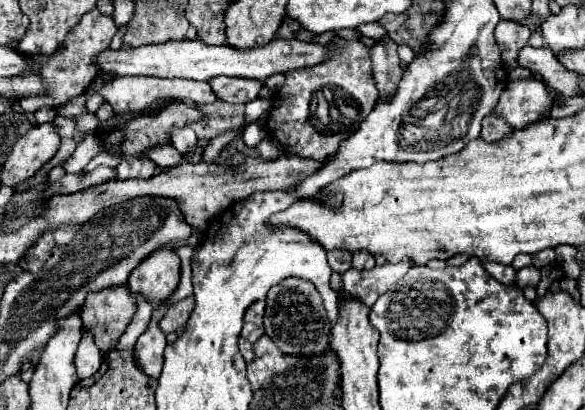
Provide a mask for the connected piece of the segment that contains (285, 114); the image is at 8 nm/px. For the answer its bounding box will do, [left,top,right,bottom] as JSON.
[267,36,377,160]

